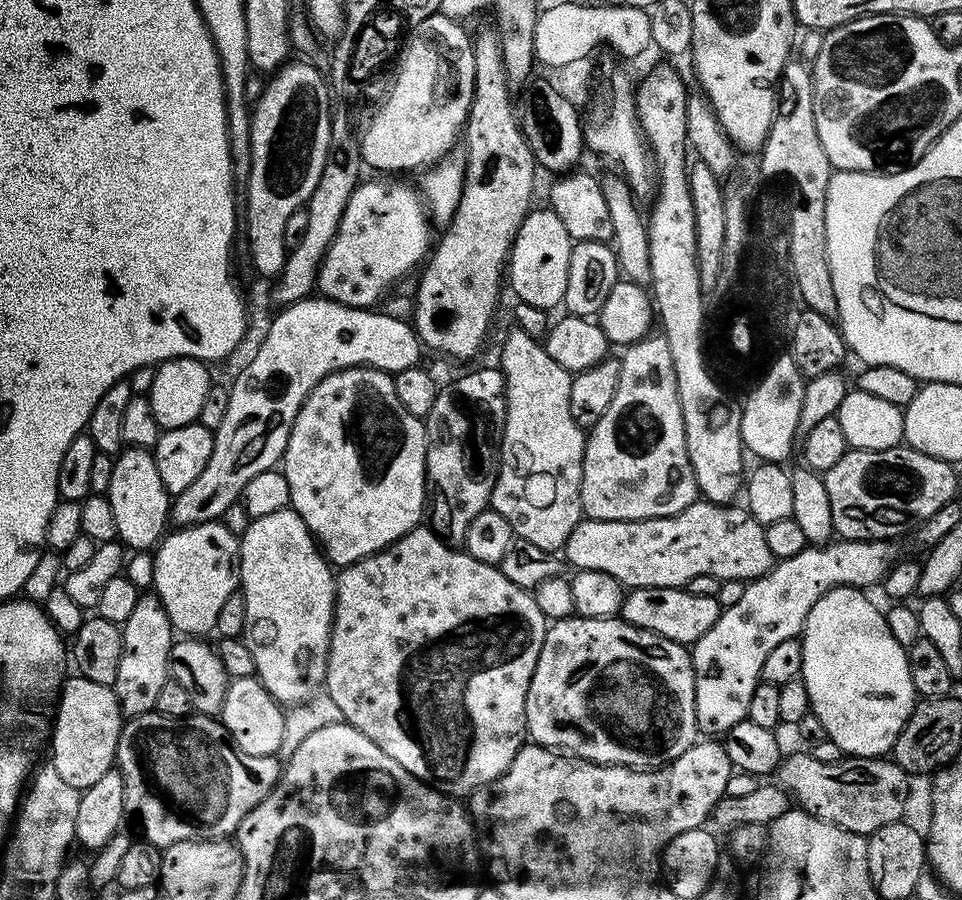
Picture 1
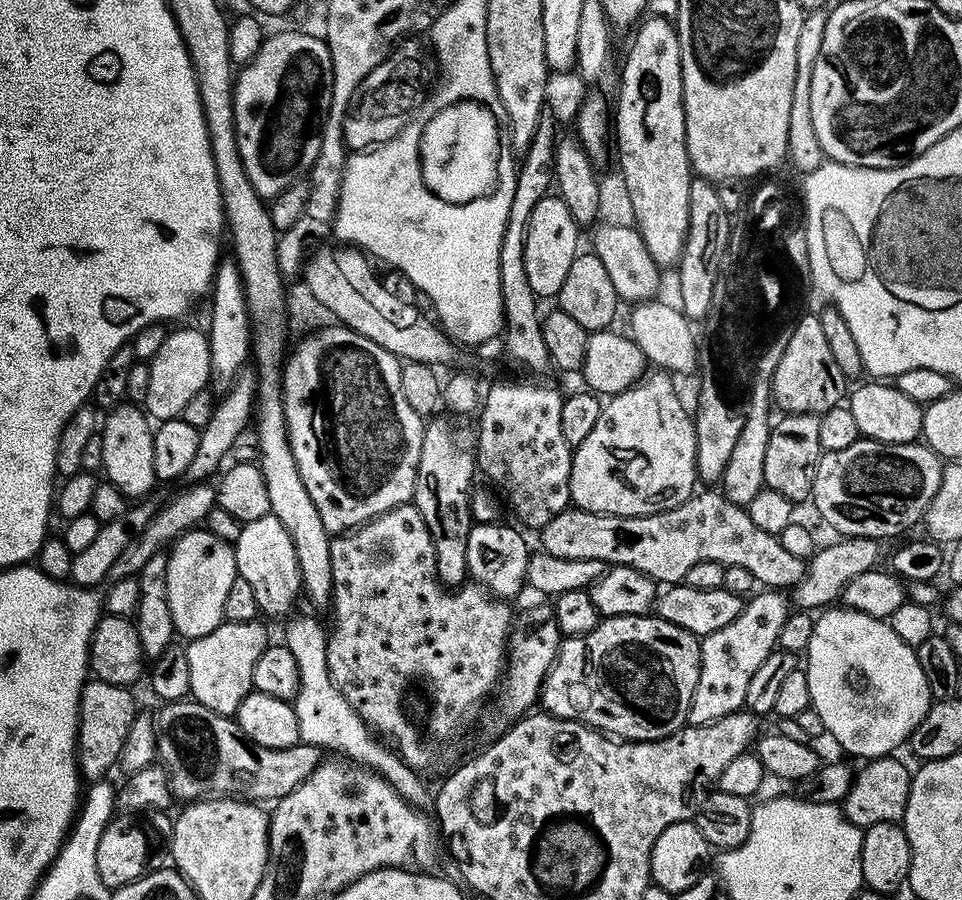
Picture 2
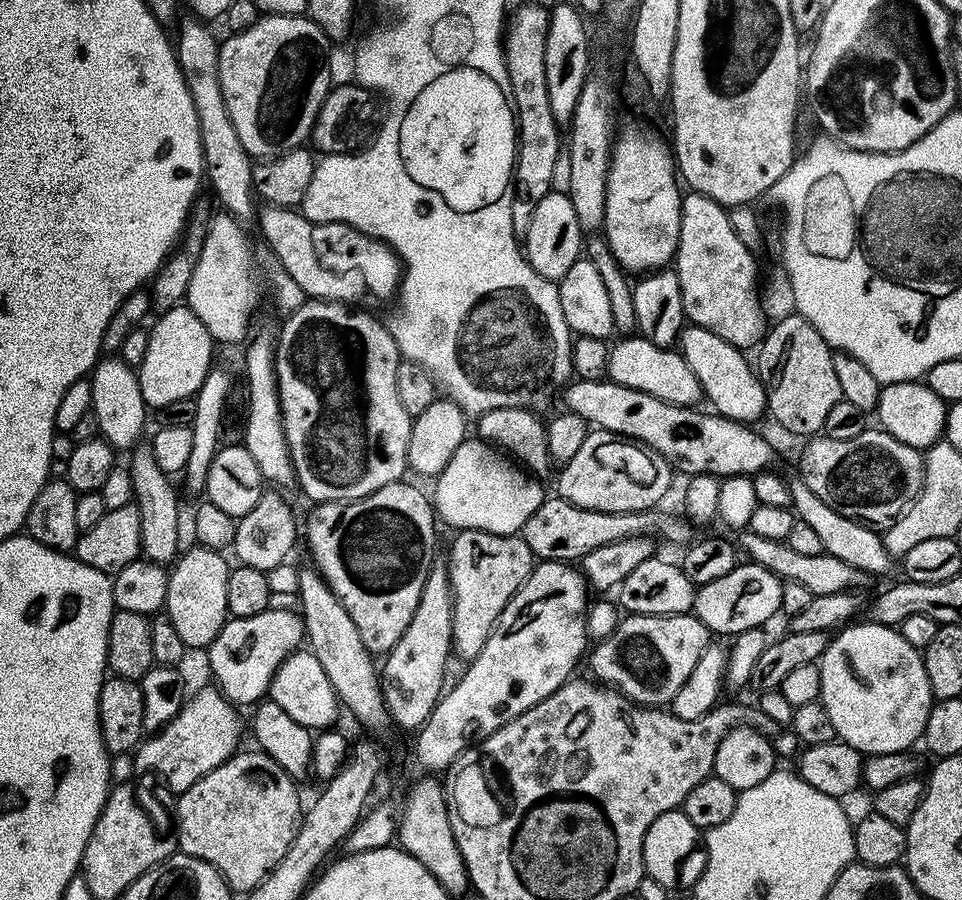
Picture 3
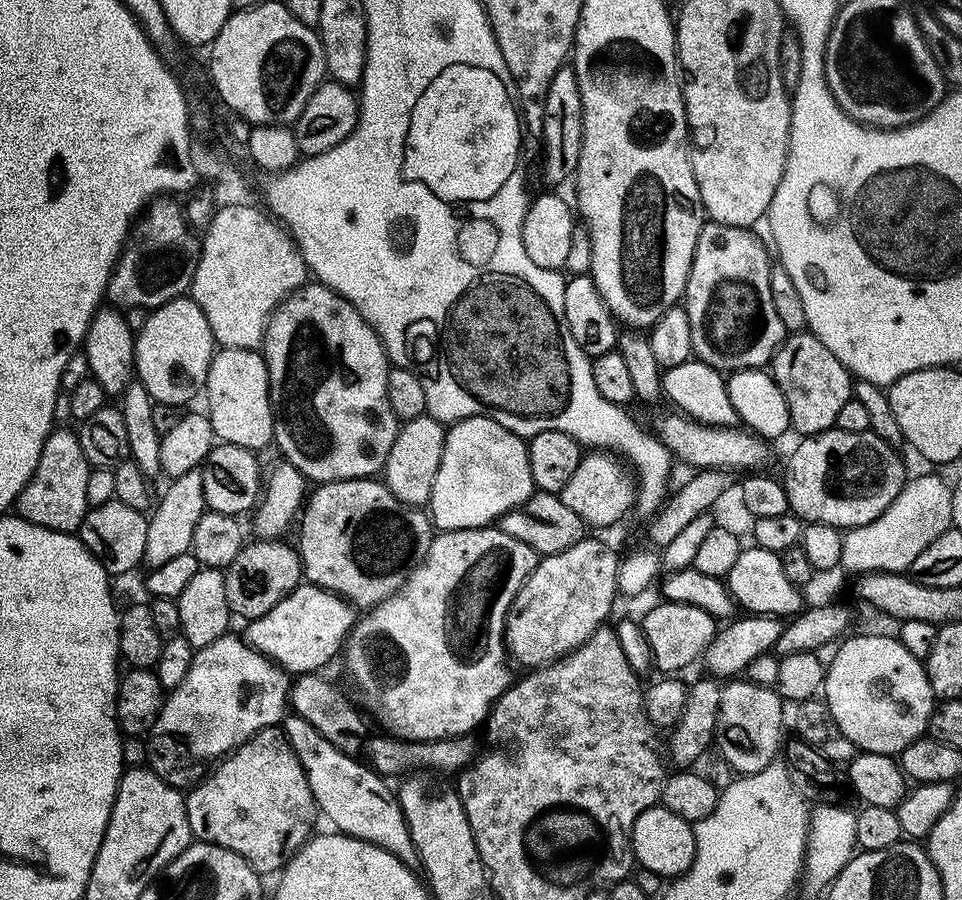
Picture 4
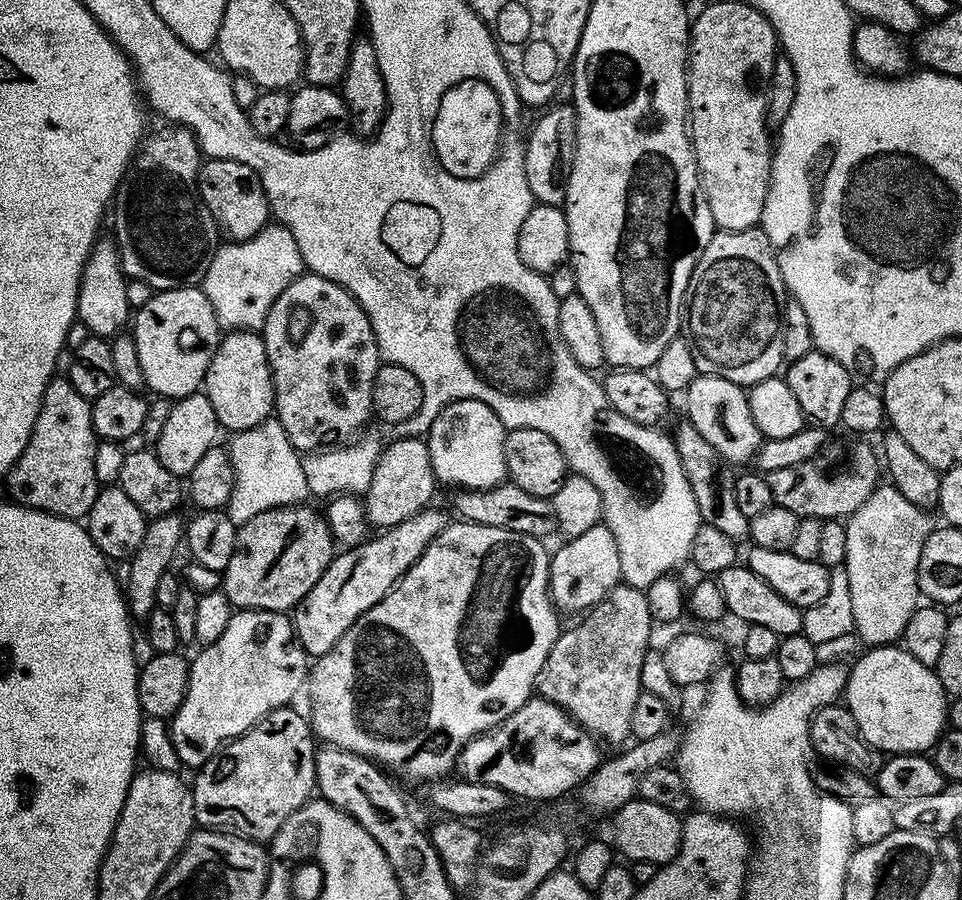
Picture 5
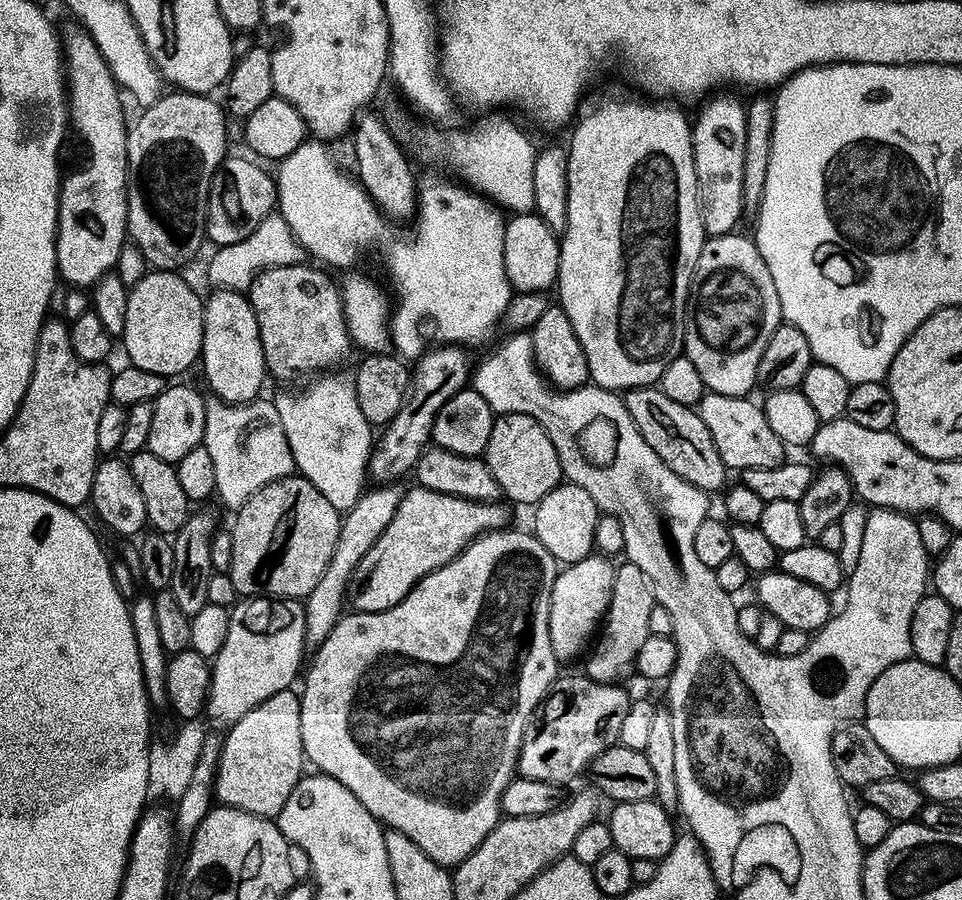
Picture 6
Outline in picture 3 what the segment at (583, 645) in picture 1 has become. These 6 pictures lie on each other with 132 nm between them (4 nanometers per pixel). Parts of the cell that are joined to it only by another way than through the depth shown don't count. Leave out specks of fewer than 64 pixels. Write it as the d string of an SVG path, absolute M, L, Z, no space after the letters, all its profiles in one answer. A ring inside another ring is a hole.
M628 614L621 619L620 624L614 630L614 634L610 634L604 640L599 641L591 649L590 660L592 656L593 672L591 675L601 685L615 688L616 691L621 692L633 704L649 708L668 706L671 705L674 694L678 694L678 690L682 690L686 678L690 678L694 666L698 666L698 658L702 658L702 654L708 649L709 643L709 630L695 614L683 616L633 616Z

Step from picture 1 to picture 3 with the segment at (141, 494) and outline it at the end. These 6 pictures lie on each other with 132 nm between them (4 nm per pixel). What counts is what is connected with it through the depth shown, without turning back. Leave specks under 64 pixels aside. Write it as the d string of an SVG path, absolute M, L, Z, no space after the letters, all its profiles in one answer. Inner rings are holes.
M101 358L97 360L95 368L90 373L92 383L91 415L96 415L96 424L100 427L99 435L109 444L113 450L131 450L141 443L140 435L144 432L144 419L150 413L149 405L142 398L142 386L137 369L128 365L121 358Z

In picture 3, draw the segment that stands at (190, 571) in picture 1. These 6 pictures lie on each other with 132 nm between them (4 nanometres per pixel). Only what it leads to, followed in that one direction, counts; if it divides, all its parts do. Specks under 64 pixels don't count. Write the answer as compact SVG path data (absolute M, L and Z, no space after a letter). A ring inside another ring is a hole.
M192 546L171 565L168 575L168 597L166 614L174 622L174 630L182 637L182 642L189 649L207 649L222 630L225 620L229 619L228 611L228 573L227 564L221 553L213 548Z

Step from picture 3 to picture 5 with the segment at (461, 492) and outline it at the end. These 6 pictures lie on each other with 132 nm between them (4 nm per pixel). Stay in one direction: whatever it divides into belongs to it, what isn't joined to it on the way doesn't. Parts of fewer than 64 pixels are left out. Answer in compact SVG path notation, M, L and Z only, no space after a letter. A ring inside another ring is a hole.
M455 400L444 405L426 433L432 473L444 484L460 484L464 490L483 490L505 483L508 475L504 457L504 424L481 400Z

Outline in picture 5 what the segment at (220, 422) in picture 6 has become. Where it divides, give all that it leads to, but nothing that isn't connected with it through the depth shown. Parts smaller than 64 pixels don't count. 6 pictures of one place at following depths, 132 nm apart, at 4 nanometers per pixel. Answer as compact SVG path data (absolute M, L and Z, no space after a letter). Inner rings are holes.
M269 418L256 428L242 429L226 444L230 462L234 466L234 490L226 505L228 517L237 526L250 522L258 514L288 504L302 504L309 499L306 470L301 453L286 438L279 420Z

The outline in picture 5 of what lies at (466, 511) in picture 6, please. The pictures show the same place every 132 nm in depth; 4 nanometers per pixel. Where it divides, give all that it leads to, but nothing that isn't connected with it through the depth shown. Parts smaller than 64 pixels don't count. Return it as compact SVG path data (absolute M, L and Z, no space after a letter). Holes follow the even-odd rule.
M436 506L423 508L415 512L406 522L398 522L398 526L385 528L374 540L349 547L341 554L333 555L331 567L344 568L344 584L328 584L321 582L310 590L306 598L302 598L294 609L296 637L309 657L315 658L326 654L354 626L354 622L366 610L385 596L396 581L418 562L428 545L436 539L438 533L446 527L446 519Z

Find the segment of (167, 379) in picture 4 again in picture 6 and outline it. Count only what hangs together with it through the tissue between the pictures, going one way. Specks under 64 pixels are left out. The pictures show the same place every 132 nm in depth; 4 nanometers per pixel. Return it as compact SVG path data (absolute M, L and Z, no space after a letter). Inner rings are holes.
M148 270L137 284L129 287L126 302L126 326L122 343L124 352L129 356L131 367L150 370L165 378L176 378L192 363L201 359L203 346L203 310L204 300L186 281L172 270Z

